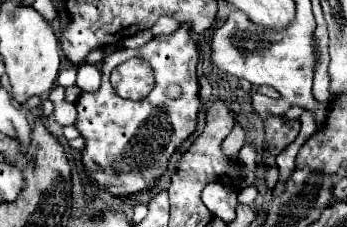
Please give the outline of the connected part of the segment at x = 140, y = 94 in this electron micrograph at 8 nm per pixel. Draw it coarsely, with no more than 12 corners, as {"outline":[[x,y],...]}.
{"outline":[[131,58],[111,72],[121,98],[141,100],[153,90],[153,70]]}

